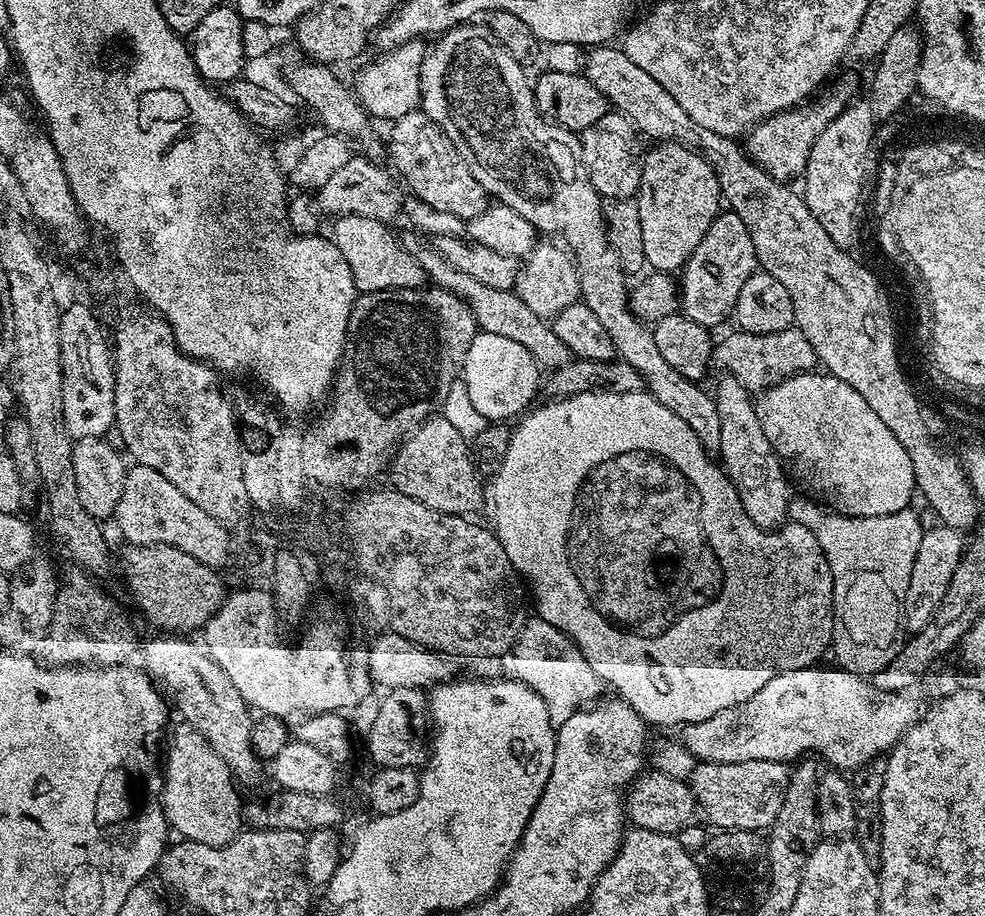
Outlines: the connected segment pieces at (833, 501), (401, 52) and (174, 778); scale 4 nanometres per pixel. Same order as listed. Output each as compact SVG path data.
M824 370L799 372L797 376L765 388L754 401L762 431L768 437L770 446L790 469L791 475L796 475L813 492L808 491L813 497L837 508L835 511L839 515L849 518L885 516L913 503L916 479L910 454L902 450L902 442L890 434L882 418L870 410L869 404L862 399L862 394L858 394L858 390L854 390L854 386L846 386L846 382L828 375Z
M423 39L407 40L389 49L385 56L378 57L373 64L361 70L356 88L354 84L354 92L369 117L393 122L420 108L420 67L424 61L426 44Z
M180 722L177 728L171 729L166 740L166 751L162 756L162 775L164 778L164 791L162 799L164 801L164 813L168 819L168 827L173 833L177 832L177 837L185 840L193 840L206 846L226 846L234 837L240 835L242 831L242 800L240 804L240 792L237 781L232 775L232 771L218 758L218 750L194 730L194 726Z

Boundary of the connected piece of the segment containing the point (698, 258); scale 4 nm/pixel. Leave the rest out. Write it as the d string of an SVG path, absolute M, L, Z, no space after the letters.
M721 211L714 218L710 230L706 230L706 238L698 242L694 254L690 254L679 273L678 287L683 315L689 316L706 329L715 329L715 324L722 323L727 316L729 319L735 313L738 294L746 283L746 278L753 276L756 271L758 265L754 238L750 238L746 222L742 222L742 218L738 218L734 211Z

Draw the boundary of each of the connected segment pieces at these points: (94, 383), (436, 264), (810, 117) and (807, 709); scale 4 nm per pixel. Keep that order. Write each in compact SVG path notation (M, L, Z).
M88 304L63 305L58 326L58 346L62 366L62 418L73 441L82 438L104 438L112 432L115 420L115 370L109 337L100 329L100 320Z
M405 235L402 243L404 249L411 252L412 257L422 266L425 277L435 287L450 290L455 296L462 298L466 306L470 306L479 331L502 334L502 338L510 338L513 342L518 342L518 346L526 346L526 350L530 350L537 366L544 370L562 368L573 359L572 352L567 348L566 343L558 338L551 323L534 310L530 310L530 306L526 306L526 302L522 302L522 298L517 296L515 291L494 290L494 286L486 286L486 282L478 282L478 278L470 274L462 274L462 270L450 266L446 258L437 254L435 247L428 245L427 248L426 245L419 244L412 236Z
M844 80L833 92L828 92L825 96L817 95L797 107L787 108L784 112L775 112L759 124L753 124L746 136L748 157L762 171L768 172L778 181L792 182L795 176L796 179L803 177L804 168L810 158L810 150L818 134L822 134L822 130L826 130L826 126L830 126L830 122L834 122L834 118L838 118L838 114L842 114L842 110L848 107L850 103L848 95L855 88L854 81Z
M839 666L820 667L795 668L780 672L774 678L770 678L770 682L766 682L766 686L762 686L762 690L754 694L754 698L738 702L738 706L718 710L718 714L714 714L714 718L706 718L706 722L683 725L682 743L685 750L696 761L706 764L755 760L769 760L782 764L799 761L805 754L813 752L825 761L828 759L833 769L855 770L891 752L905 732L916 723L918 708L916 712L916 704L911 700L911 695L903 692L882 692L865 677Z

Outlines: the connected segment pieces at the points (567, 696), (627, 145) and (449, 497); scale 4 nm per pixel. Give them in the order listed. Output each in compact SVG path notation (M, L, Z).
M532 618L520 631L514 649L516 656L515 679L530 686L546 702L553 725L572 720L579 708L591 705L601 695L602 681L594 674L594 666L586 662L582 650L560 629L550 626L550 622Z
M610 110L580 134L583 161L590 174L591 184L599 195L609 199L631 199L639 192L641 182L641 154L639 135L628 119Z
M437 414L400 441L390 460L390 484L396 491L422 502L422 506L430 506L430 510L468 516L486 504L486 488L480 485L475 463L469 441L444 416Z

